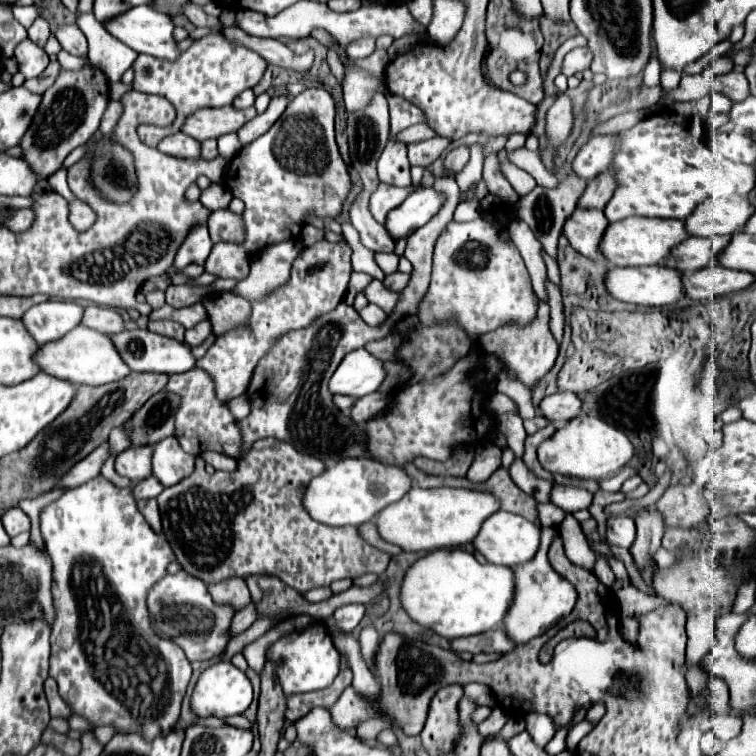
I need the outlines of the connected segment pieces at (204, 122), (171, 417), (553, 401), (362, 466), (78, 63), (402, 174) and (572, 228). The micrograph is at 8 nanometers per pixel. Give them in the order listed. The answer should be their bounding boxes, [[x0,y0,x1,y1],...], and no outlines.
[[181,106,257,140],[129,390,181,444],[537,392,581,424],[301,458,413,526],[57,50,87,70],[377,138,409,186],[563,208,609,258]]

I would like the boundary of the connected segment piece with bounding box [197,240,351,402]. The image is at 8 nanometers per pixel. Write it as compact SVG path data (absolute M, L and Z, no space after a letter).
M321 240L309 248L303 248L293 262L291 280L275 290L267 300L253 302L251 320L245 328L235 328L223 334L207 354L197 360L197 368L205 370L215 382L215 394L221 402L229 402L245 394L245 386L257 366L259 358L271 348L271 340L289 330L309 326L317 316L333 310L345 296L347 282L351 276L351 248L347 244L331 244Z

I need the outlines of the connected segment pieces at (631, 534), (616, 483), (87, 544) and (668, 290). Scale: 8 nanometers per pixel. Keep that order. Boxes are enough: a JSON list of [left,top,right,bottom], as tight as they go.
[[607,516,635,548],[600,466,637,492],[41,476,191,740],[605,266,683,306]]

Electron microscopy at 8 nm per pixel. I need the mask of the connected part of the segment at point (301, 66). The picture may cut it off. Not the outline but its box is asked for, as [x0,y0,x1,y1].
[225,28,313,72]

